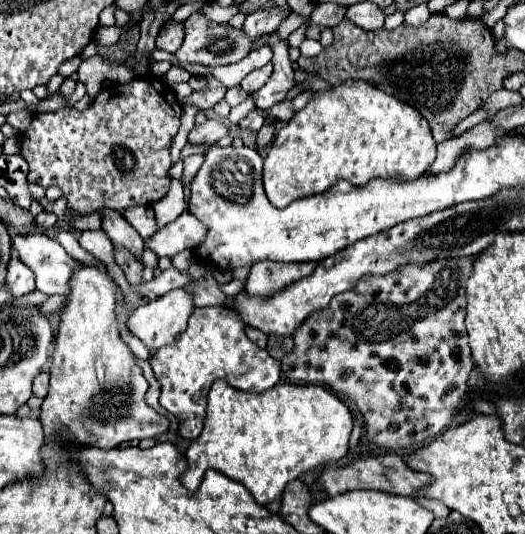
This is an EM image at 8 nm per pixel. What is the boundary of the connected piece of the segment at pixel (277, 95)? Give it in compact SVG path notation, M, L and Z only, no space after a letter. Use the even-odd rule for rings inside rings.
M266 36L272 38L270 48L274 50L274 74L270 76L270 80L258 90L254 92L254 104L260 110L268 110L274 104L282 102L286 98L286 94L290 92L290 88L294 88L294 68L292 62L288 58L288 42L280 40L278 36Z

